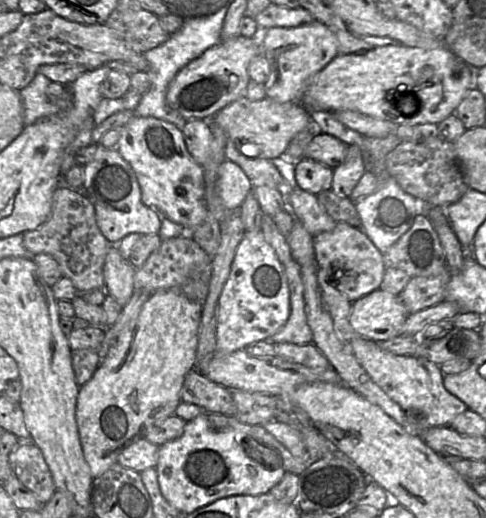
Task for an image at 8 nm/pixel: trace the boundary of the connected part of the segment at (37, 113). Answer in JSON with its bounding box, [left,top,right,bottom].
[20,73,62,126]

